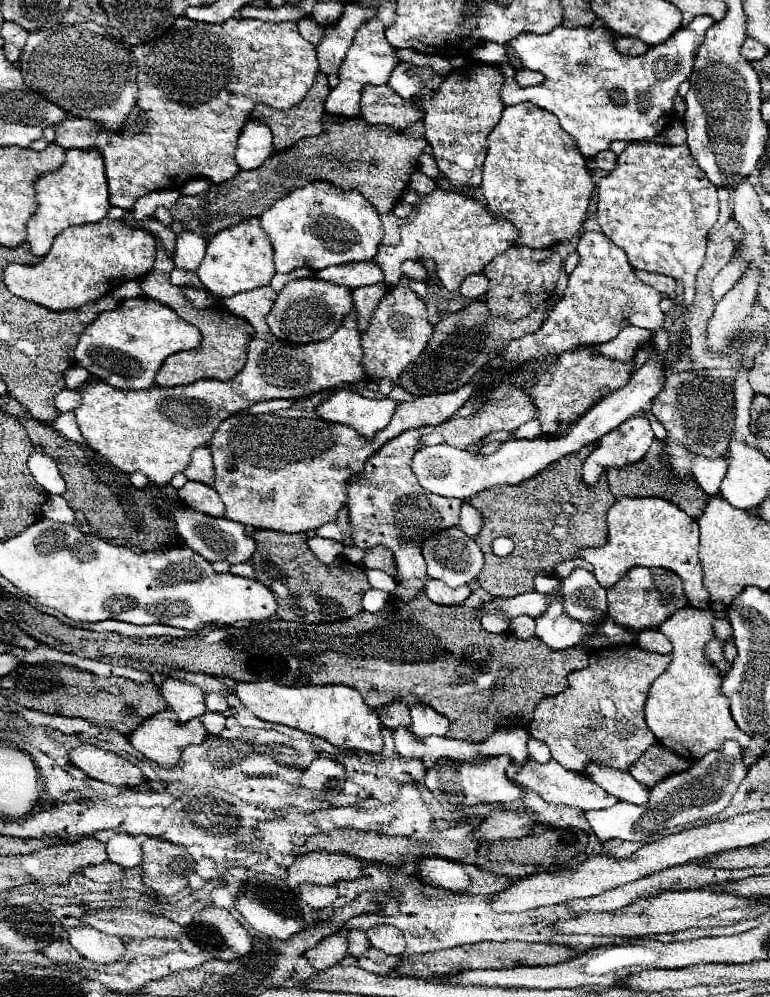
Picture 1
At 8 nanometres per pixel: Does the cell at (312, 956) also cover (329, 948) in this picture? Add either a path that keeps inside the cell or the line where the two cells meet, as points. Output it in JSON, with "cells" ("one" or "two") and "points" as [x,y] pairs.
{"cells":"one","points":[[321,954]]}

